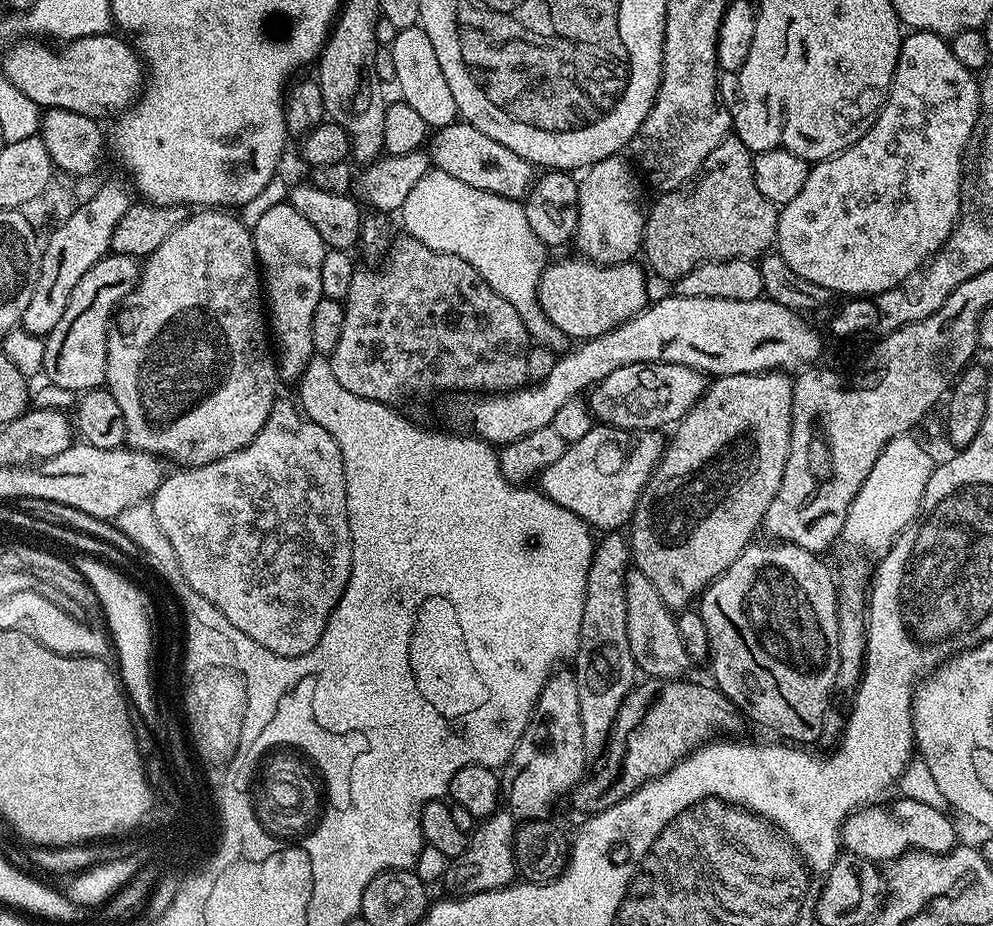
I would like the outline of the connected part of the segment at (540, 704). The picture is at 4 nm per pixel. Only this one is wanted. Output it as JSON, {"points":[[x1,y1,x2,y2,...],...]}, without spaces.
{"points":[[553,671,535,706,532,707,532,717,518,742,514,746,514,754,508,759,502,769,502,796,506,801,507,811,516,817,517,821,539,820,556,804,556,799,565,792,571,793,581,780,585,779,584,739,582,738,582,706,578,702,578,686,575,675,571,671]]}

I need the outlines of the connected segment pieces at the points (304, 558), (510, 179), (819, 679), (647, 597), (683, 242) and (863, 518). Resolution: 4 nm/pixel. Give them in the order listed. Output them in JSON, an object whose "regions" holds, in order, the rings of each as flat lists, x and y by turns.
{"regions":[[[284,398,277,399,270,410,270,418,266,418,266,426,258,432,254,442,250,442,242,450,230,454,226,458,218,458,209,464,197,468,187,466,176,470,176,473,165,475,164,481,150,498,154,518,158,518,158,526,162,526,162,534,170,538,170,546,174,546,174,554,178,558,178,566,182,566,182,574,202,598,206,598,224,617,242,634,254,638,258,646,266,646,266,650,274,650,279,656,301,656,322,638,322,630,326,630,328,616,336,608,336,603,346,590,346,582,352,569,352,539,350,538,350,522,346,510,346,474,342,462,342,450,338,450,338,442,330,438,330,434,318,422,308,419,295,403]],[[457,122,439,129,430,140,430,160,439,171,466,182,466,186,474,186,474,190,486,190,511,200,523,201,534,183,534,166,530,161,514,154,514,150,506,150,502,142,494,142,494,138,482,134,473,124]],[[753,542,748,545,747,548,742,550,742,554,738,554,738,558,734,558,734,562,730,565,721,576,713,582,713,584,709,584,707,588,704,589,704,595,699,597,698,600,698,611,700,613,700,617,702,618,702,622,706,622,706,634,710,636,710,646,708,647,708,655,710,657,710,665,712,664,712,676,711,679,714,681,715,687,720,689,720,693,728,699,731,704,735,704,737,708,740,709,741,713,745,717,748,716,753,720,756,724,761,724,764,728,769,728,772,732,777,732,777,737,783,738,788,742,795,742,800,746,812,746,815,740,819,741,824,734,824,718,828,715,830,711,830,705,828,705,828,699,831,696,834,696,834,689,836,686,836,675,838,674,838,638,840,637,840,627,838,626,838,606,836,605,836,597,838,595,838,584,834,579,832,580,832,572,827,568,826,565,823,564,821,557,814,552,807,552,806,550,802,550,798,546,794,546,790,542,768,542,772,544,759,544,759,542]],[[634,566,626,574,626,638,630,638,630,654,634,654,637,669,645,677,678,680,687,673,684,671,690,665,690,657,686,646,682,646,673,609,662,602,662,594,658,594,654,582]],[[730,134,710,150,706,162,691,183,655,197,657,200,646,212,642,245,642,256,648,259,649,269,652,267,662,279,675,282,700,264,709,264,711,260,755,261,775,245,778,208,770,203,762,190,758,190,758,182,754,182,753,155,736,135]],[[913,435,899,436,887,443,847,512,841,532,843,544,872,552,891,549,897,537,916,520,935,465,935,458]]]}

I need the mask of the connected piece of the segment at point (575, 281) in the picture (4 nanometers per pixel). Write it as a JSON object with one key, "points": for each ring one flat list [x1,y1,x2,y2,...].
{"points":[[587,258,576,260,553,259,540,276,540,284,536,288,536,296,540,299,540,308,564,332,565,337,573,341,583,342,592,340,595,336,606,334,614,330,622,322,634,318,640,311,647,308,650,303,648,297,648,280,644,277,645,269,639,268,636,262,626,264,595,264]]}

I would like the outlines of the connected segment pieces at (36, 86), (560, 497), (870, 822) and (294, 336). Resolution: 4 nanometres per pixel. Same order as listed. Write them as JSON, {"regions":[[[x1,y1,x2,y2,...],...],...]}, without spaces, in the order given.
{"regions":[[[112,35,70,40,61,52,47,48,47,43,36,38,21,39,3,53,2,74,41,110,61,108,93,118,115,117,136,103,146,83,146,69,131,43]],[[597,423,582,438,571,441,554,466,546,466,539,473,539,491,581,516,593,529,601,528,601,533,623,529,635,514,644,487,664,453,666,440,660,436,656,430,612,428]],[[896,798,893,804,884,803,873,802,848,817,844,829,840,831,845,853,873,862,891,862,899,856,905,856,907,852,942,854,957,847,956,828,943,807,926,806,926,802,903,798]],[[287,202,270,206,256,224,251,225,252,241,256,247,256,259,262,269,262,292,266,297,266,316,270,321,270,336,278,353,278,372,292,382,299,381,305,366,316,352,312,323,314,309,324,299,322,294,322,258,324,243]]]}

